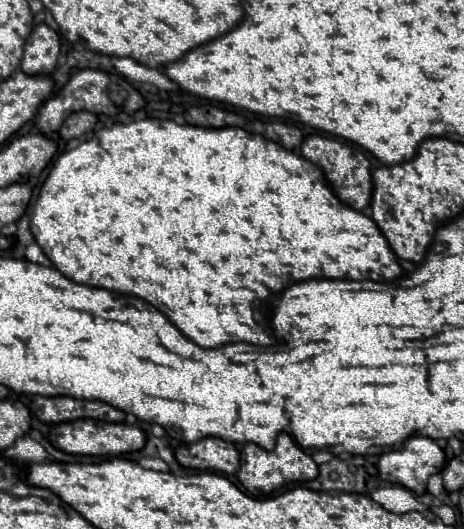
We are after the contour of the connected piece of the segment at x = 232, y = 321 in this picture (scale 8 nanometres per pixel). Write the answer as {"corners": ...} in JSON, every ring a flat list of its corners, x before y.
{"corners":[[144,118,130,124,112,124,110,128,100,128,94,132,94,138,88,142,82,142,74,150,68,150,58,156,54,162,48,178,44,180,40,194,36,198,32,216,30,216,30,232,46,258,54,264,58,272,62,272,66,278,106,288,110,292,120,294,134,294,138,298,148,300,154,304,162,314,170,318,170,322,194,344,202,348,216,348,230,342,248,342,256,346,270,346,274,344,274,334,268,324,260,324,254,318,256,304,260,304,262,312,268,312,268,298,282,292,292,282,302,282,310,278,342,278,342,280,394,280,404,274,400,264,396,262,394,252,390,252,390,246,386,244,386,238,378,232,372,218,364,216,362,212,342,204,330,186,326,184,320,168,312,162,308,162,302,156,296,156,294,152,282,148,280,144,266,140,260,134,250,134,242,128,226,126,226,128,202,128,202,126,190,126,190,124,176,124,174,120,156,120,156,118]]}

